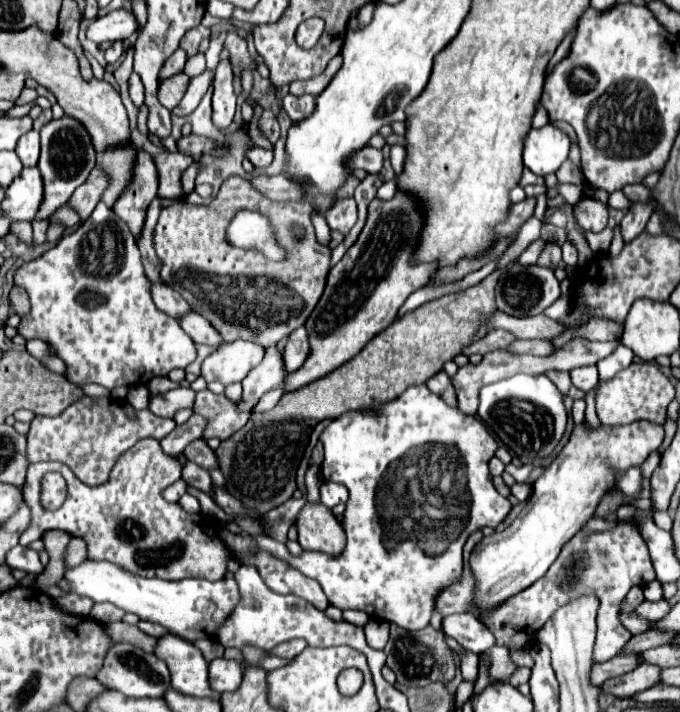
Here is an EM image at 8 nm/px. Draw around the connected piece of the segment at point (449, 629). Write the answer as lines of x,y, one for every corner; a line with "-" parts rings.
452,614
442,620
442,626
444,634
474,654
482,654
496,644
494,634
472,614

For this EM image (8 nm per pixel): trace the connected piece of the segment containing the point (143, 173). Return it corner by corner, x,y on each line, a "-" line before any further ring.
138,148
132,180
120,194
120,198
114,202
114,212
128,224
128,228
132,228
132,234
136,238
140,236
146,208
156,198
156,192
158,192
156,164
146,150

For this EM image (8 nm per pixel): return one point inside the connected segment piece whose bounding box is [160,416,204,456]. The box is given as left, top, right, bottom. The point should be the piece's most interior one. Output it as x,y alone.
181,436

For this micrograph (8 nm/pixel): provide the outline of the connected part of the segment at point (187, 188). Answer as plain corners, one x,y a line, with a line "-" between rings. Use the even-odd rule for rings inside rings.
194,162
184,174
182,174
182,190
184,194
194,192
194,178
196,178
196,170
198,170
198,162

